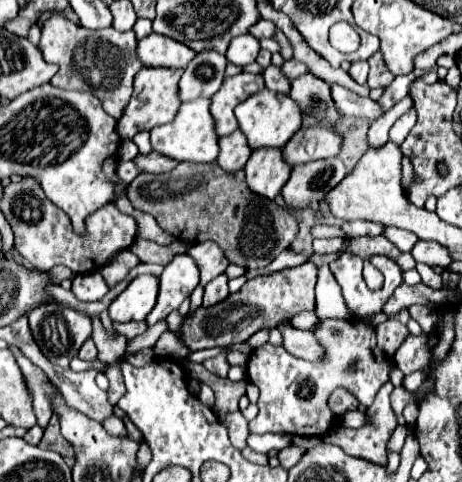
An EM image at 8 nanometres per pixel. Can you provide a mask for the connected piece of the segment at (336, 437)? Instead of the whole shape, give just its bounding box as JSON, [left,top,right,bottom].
[325,383,397,465]

